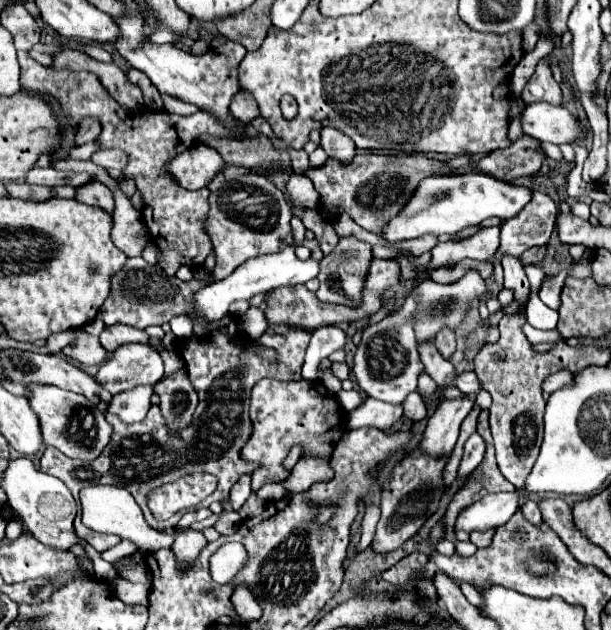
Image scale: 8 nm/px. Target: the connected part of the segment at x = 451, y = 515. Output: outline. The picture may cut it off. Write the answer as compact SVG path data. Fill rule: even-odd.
M481 410L481 414L479 414L477 432L487 442L487 454L485 454L483 464L473 472L469 482L455 494L453 502L449 504L449 508L443 516L443 522L441 522L441 526L445 528L445 536L453 534L453 524L455 524L459 512L465 510L469 504L475 504L477 500L481 500L483 496L493 494L493 492L513 492L515 490L515 486L507 478L503 478L503 474L499 472L499 468L495 464L495 448L493 448L493 438L491 438L491 430L489 430L487 410Z

